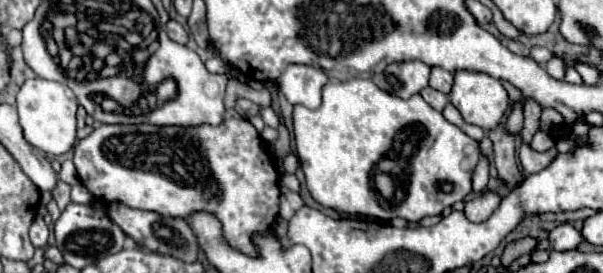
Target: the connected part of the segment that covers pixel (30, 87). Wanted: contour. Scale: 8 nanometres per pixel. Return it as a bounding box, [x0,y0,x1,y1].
[16,79,76,157]

